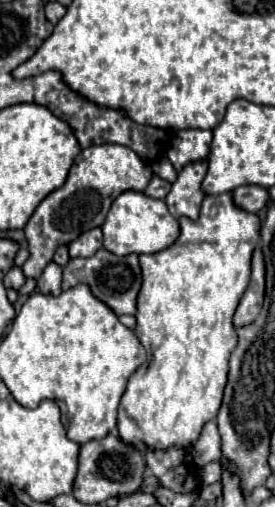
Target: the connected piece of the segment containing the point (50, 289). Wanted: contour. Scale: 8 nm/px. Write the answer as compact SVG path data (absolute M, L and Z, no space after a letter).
M54 261L46 265L38 279L38 291L44 295L60 295L62 293L62 267Z

